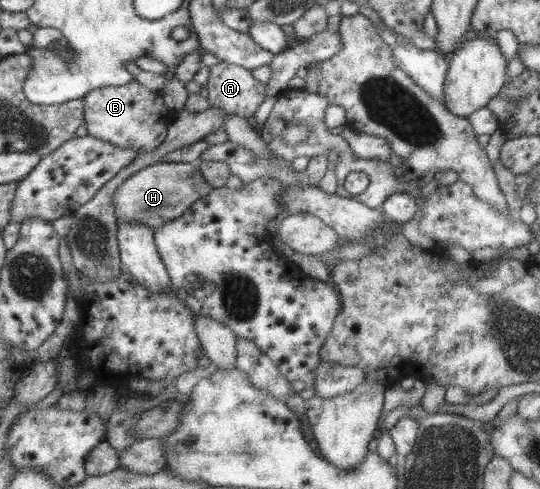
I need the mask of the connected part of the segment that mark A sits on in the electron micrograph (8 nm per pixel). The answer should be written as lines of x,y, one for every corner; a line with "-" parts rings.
219,62
208,69
208,77
201,90
205,94
209,106
216,106
226,114
236,114
250,120
255,109
266,98
266,84
255,80
249,70
236,64

